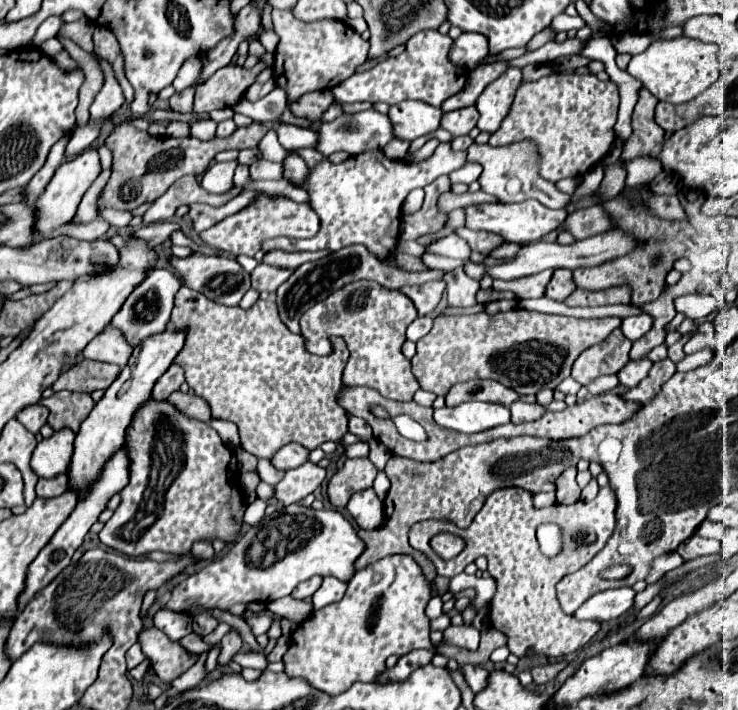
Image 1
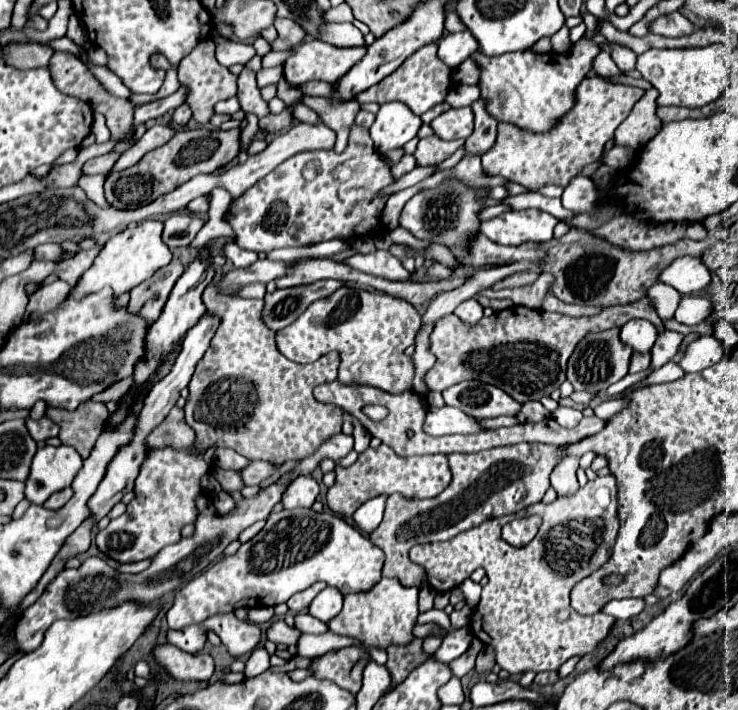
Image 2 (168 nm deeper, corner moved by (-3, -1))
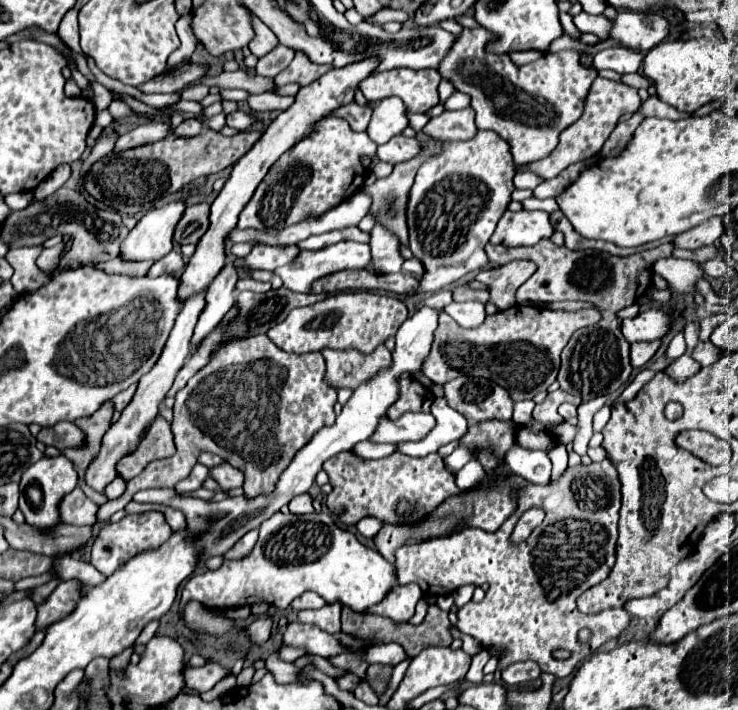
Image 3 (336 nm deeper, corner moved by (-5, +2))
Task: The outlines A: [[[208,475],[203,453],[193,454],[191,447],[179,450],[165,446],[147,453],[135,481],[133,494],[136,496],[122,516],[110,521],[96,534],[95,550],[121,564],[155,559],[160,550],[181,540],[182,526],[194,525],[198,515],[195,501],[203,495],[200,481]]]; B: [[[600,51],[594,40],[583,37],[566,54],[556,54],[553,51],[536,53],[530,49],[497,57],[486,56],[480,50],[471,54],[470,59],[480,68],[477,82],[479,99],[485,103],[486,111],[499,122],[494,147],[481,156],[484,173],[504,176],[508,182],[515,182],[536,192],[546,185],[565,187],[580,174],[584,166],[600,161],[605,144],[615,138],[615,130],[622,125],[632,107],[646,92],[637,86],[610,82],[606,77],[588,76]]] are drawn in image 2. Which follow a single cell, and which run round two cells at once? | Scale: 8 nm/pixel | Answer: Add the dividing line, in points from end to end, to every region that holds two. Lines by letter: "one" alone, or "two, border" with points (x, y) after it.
A: one
B: two, border (587, 75), (576, 86), (573, 106), (547, 131), (532, 132), (511, 122), (499, 123)

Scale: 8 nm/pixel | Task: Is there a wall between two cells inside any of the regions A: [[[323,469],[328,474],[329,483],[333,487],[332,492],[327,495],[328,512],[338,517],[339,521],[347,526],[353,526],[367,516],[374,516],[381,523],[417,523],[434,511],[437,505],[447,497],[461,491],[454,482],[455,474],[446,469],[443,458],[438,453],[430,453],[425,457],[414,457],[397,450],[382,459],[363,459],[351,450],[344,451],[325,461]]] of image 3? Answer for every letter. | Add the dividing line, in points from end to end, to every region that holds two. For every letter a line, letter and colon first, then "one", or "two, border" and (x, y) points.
A: one

